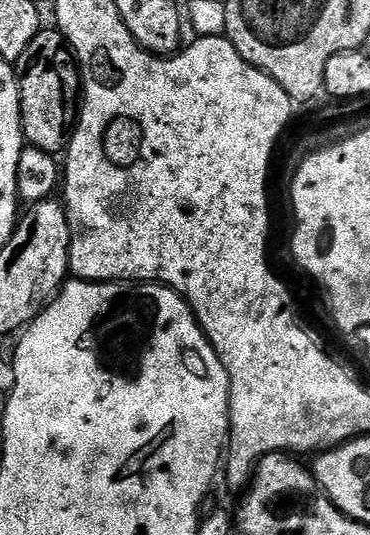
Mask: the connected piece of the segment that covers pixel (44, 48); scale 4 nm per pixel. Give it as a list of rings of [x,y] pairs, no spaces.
[[[43,28],[28,43],[28,51],[16,63],[22,136],[27,146],[45,153],[61,154],[70,144],[80,112],[82,74],[69,41],[57,28]]]

